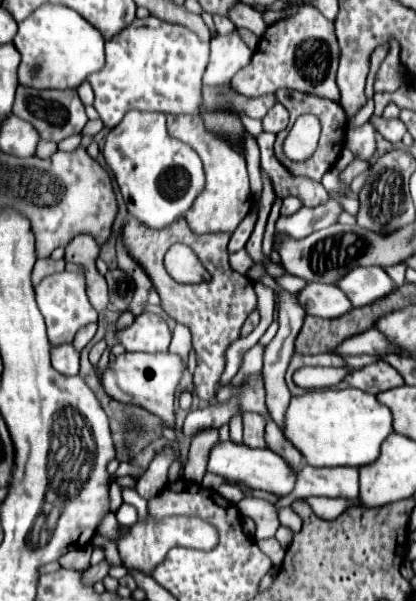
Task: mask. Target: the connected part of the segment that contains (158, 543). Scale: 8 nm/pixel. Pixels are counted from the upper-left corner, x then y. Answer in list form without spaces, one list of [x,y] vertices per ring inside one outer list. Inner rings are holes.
[[[109,512],[98,526],[97,533],[115,541],[123,567],[127,569],[139,569],[143,573],[151,573],[157,563],[167,555],[171,547],[193,547],[201,551],[211,551],[217,547],[217,529],[211,523],[205,523],[203,519],[197,519],[195,515],[179,515],[179,517],[165,517],[165,519],[153,519],[149,513],[143,521],[135,521],[131,527],[121,529],[115,513]]]

